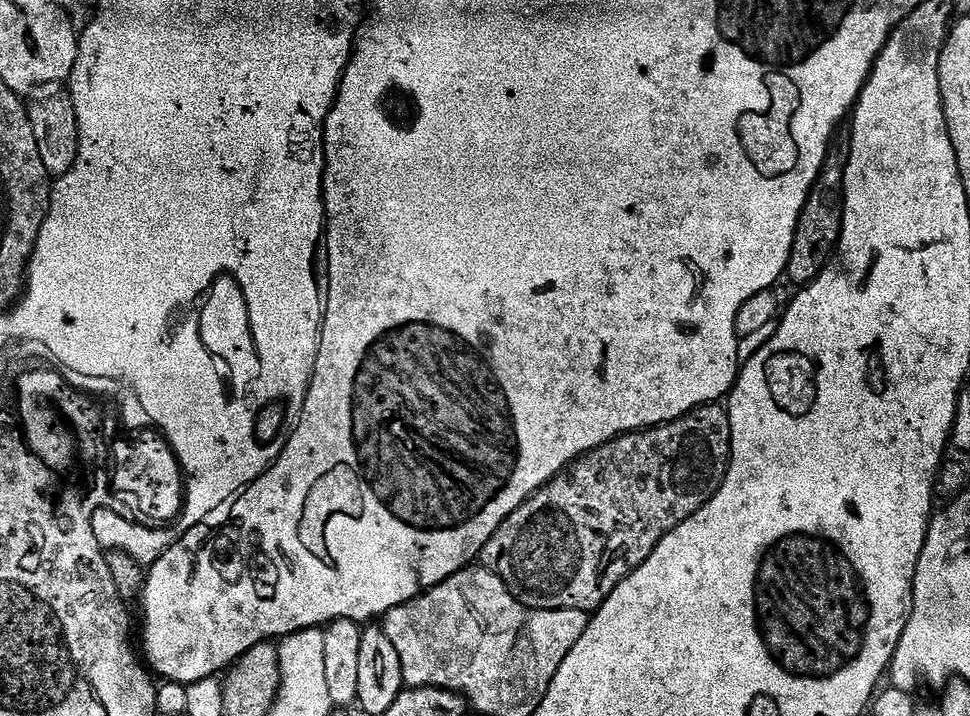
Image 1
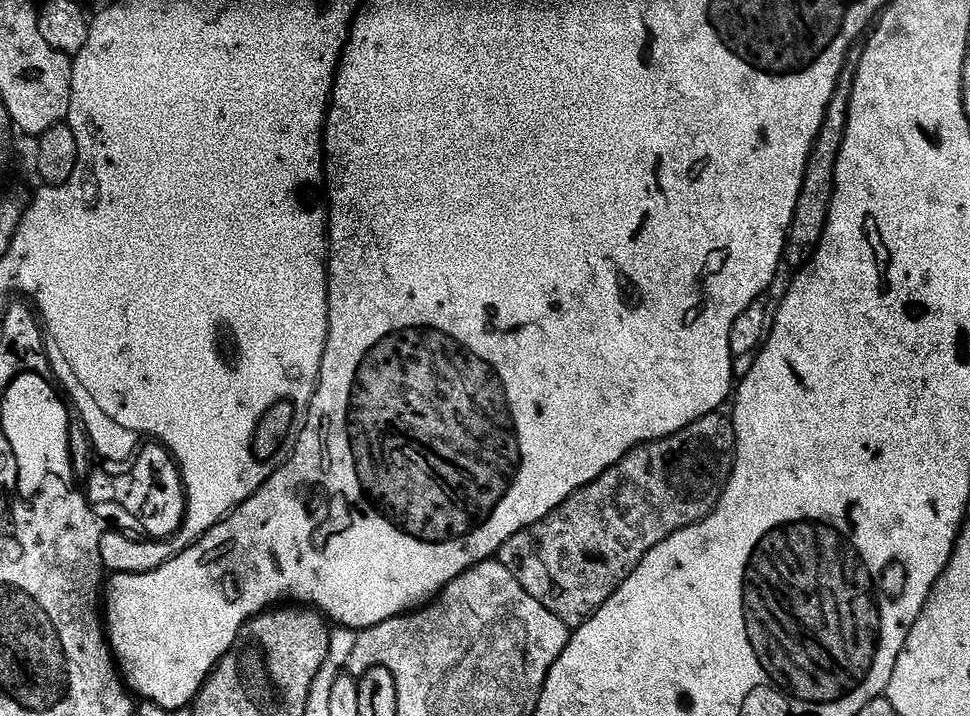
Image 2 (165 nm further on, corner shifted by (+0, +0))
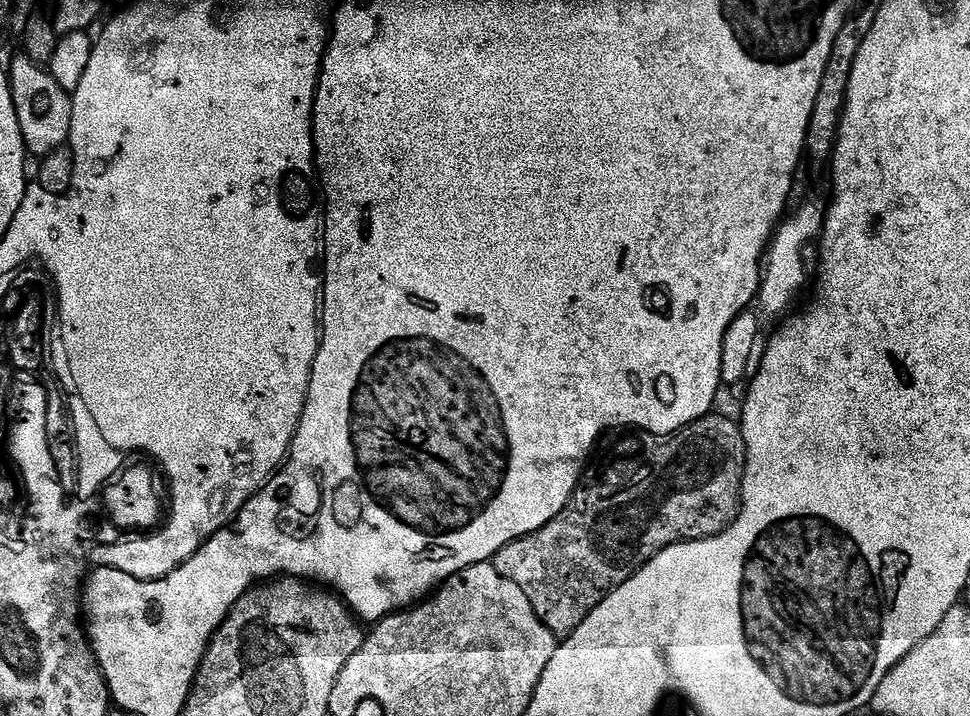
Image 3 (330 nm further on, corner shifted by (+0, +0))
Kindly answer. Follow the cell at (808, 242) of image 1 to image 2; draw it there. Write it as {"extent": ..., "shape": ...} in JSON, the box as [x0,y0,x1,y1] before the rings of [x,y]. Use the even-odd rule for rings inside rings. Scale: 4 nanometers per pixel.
{"extent":[783,50,860,270],"shape":[[[853,50],[844,61],[842,74],[838,74],[838,82],[834,94],[830,98],[830,106],[826,106],[826,114],[822,118],[822,126],[816,135],[814,146],[810,150],[810,158],[806,162],[806,170],[802,178],[802,190],[798,194],[798,206],[794,206],[794,218],[790,222],[788,241],[784,247],[783,263],[799,270],[807,264],[808,259],[816,253],[822,234],[828,221],[828,204],[836,189],[836,167],[838,154],[842,150],[842,142],[846,138],[846,126],[850,114],[852,91],[856,81],[856,71],[860,65],[860,52]]]}

